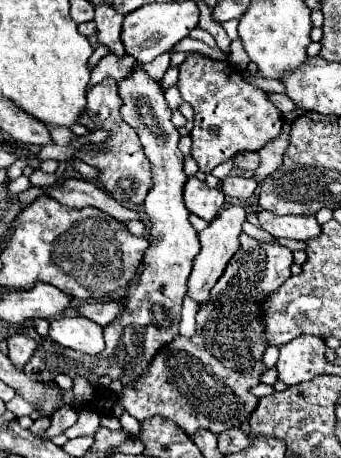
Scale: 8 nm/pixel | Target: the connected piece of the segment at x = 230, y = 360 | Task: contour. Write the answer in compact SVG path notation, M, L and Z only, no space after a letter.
M245 233L239 235L239 243L239 251L211 291L211 301L197 311L195 335L191 339L177 335L175 341L163 347L155 361L151 361L145 377L133 389L125 387L121 399L113 393L97 391L97 399L93 397L91 401L93 409L105 413L121 401L123 409L135 419L145 421L147 417L163 415L175 421L187 435L197 429L209 429L219 435L225 429L247 423L257 405L257 397L249 389L259 383L265 371L261 357L267 343L263 339L259 301L291 277L293 253L283 245L261 243Z

